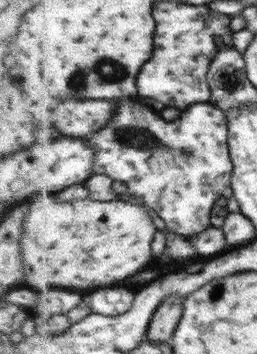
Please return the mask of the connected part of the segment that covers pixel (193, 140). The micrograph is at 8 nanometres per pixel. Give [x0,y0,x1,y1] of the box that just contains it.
[85,98,236,237]

